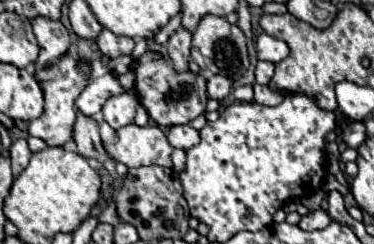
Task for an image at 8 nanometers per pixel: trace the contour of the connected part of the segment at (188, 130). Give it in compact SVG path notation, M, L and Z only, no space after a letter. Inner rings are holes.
M173 125L167 131L167 139L175 149L191 149L191 145L199 143L199 131L191 125Z

